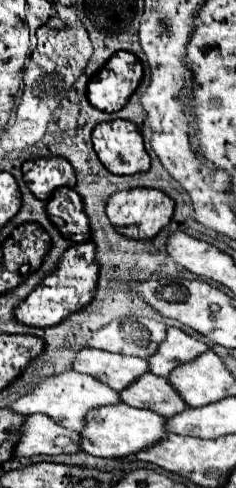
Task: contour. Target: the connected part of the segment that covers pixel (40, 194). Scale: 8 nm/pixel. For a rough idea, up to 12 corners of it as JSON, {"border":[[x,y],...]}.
{"border":[[64,157],[24,163],[24,181],[48,201],[58,187],[76,185]]}

